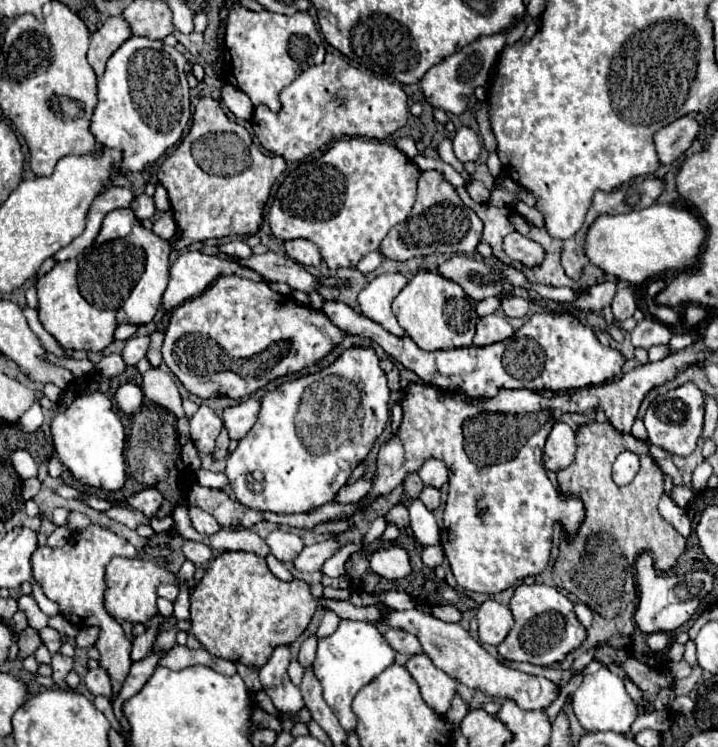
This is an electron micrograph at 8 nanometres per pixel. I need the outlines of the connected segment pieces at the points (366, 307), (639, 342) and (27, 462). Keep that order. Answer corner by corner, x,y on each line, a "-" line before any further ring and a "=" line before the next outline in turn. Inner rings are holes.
383,273
367,283
359,293
359,307
365,317
383,325
389,333
403,337
405,331
391,313
391,303
399,291
407,285
407,277
401,273
=
643,319
631,331
633,345
635,347
645,347
645,349
649,349
651,345
667,345
671,337
673,337
671,329
667,325
661,325
655,319
=
15,449
11,455
9,455
9,463
13,465
13,469
17,471
17,475
21,479
27,479
27,477
35,477
37,475
37,463
33,461
33,457
23,451
23,449

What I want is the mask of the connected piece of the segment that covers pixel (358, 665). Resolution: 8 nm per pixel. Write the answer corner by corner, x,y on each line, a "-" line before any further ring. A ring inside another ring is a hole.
341,619
337,631
319,641
313,671
323,687
325,703
333,709
345,731
355,731
357,727
357,715
351,711
351,703
357,691
361,691
371,679
375,679
383,669
387,669
393,663
395,663
395,651
383,639
379,629
367,621

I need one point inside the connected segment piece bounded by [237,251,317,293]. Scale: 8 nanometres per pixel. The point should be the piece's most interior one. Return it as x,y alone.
275,269

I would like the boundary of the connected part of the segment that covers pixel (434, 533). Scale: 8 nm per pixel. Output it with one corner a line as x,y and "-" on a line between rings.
415,499
409,507
409,515
411,515
411,529
417,537
417,541
427,547
427,545
439,545
439,527
435,523
433,513
429,513
425,509
425,505

